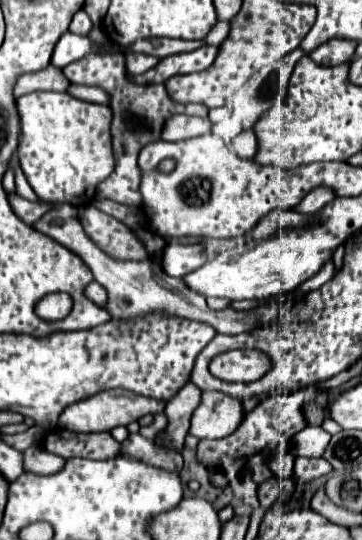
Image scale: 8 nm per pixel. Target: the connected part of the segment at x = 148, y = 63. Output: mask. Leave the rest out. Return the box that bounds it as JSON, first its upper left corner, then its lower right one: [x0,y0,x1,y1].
[126,53,160,75]

